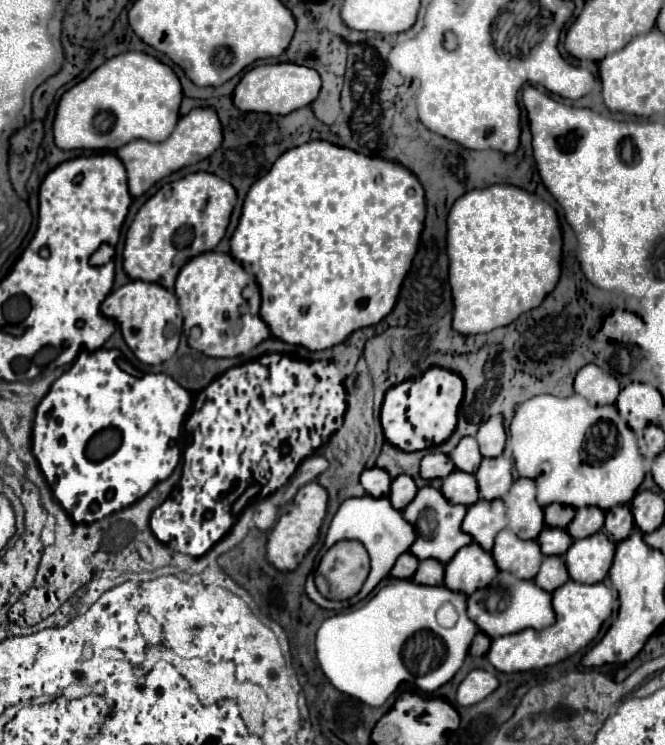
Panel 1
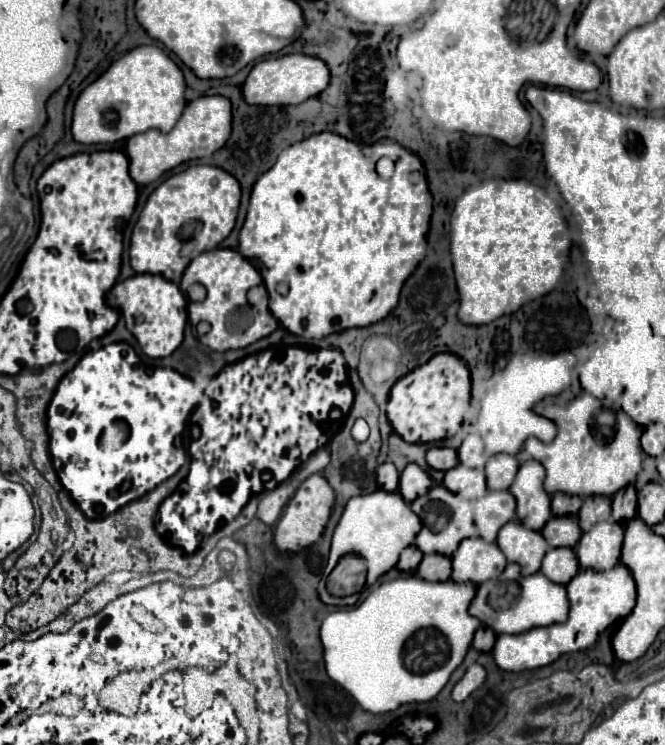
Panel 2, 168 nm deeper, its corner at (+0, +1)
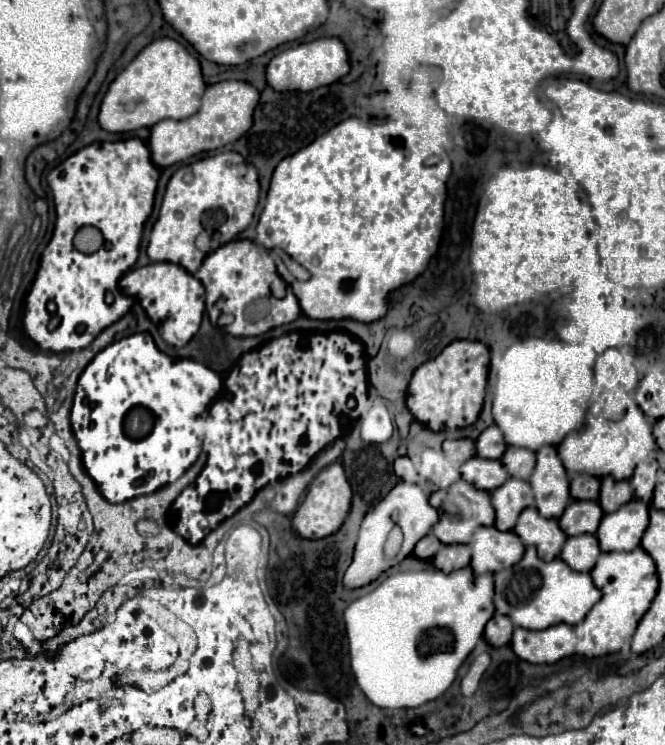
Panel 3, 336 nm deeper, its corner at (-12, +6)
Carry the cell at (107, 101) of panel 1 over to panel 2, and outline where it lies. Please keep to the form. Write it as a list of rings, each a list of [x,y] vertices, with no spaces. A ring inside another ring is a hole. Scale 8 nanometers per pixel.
[[[156,45],[128,51],[108,71],[90,83],[76,99],[72,137],[78,143],[116,143],[148,129],[168,133],[184,111],[184,75],[178,65]]]

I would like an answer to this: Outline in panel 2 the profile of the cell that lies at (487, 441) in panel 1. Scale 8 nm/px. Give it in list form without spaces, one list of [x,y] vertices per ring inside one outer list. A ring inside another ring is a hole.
[[[562,351],[552,357],[514,355],[504,369],[490,377],[488,393],[482,401],[482,411],[478,417],[478,433],[484,439],[488,453],[518,455],[522,451],[524,439],[530,435],[546,443],[556,437],[556,425],[532,413],[532,407],[546,395],[556,395],[570,385],[572,363],[576,363],[576,357],[570,351]]]

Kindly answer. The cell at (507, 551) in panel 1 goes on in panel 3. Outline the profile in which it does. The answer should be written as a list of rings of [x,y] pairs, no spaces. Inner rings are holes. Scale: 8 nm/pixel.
[[[534,506],[524,510],[524,514],[520,514],[514,532],[520,534],[524,544],[536,546],[540,558],[544,558],[546,562],[550,562],[560,554],[568,538],[566,534],[562,534],[556,518],[540,516],[540,512]]]

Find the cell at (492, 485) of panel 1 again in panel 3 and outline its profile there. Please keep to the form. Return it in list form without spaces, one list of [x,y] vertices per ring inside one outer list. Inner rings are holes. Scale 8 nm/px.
[[[510,446],[504,456],[502,456],[502,462],[508,470],[508,474],[512,478],[530,478],[534,466],[536,466],[536,454],[528,448],[516,448],[516,446]]]

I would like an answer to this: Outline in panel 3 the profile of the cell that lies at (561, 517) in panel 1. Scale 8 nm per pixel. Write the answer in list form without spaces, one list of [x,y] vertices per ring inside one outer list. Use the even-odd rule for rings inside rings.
[[[584,474],[572,476],[570,478],[570,494],[572,494],[572,498],[598,500],[600,478],[596,478],[596,476],[584,476]]]

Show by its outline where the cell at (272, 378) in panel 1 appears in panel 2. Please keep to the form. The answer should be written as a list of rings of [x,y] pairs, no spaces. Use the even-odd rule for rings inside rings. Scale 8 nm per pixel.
[[[278,327],[272,335],[260,339],[260,343],[252,343],[252,347],[246,347],[244,351],[238,351],[238,355],[242,355],[242,359],[234,361],[234,363],[228,363],[212,381],[210,385],[202,391],[202,399],[200,403],[196,405],[196,411],[192,411],[192,421],[196,423],[196,427],[200,429],[200,437],[190,441],[188,443],[188,455],[190,455],[190,471],[186,475],[186,479],[180,483],[180,487],[168,497],[164,499],[164,503],[160,505],[158,509],[158,515],[156,515],[156,529],[158,529],[158,535],[172,547],[178,547],[180,551],[192,555],[200,549],[200,545],[206,541],[206,537],[210,537],[214,531],[218,531],[220,527],[224,527],[228,521],[232,521],[240,511],[242,507],[248,503],[250,497],[256,497],[264,491],[270,491],[270,489],[276,489],[284,479],[288,479],[288,475],[310,455],[314,453],[316,449],[328,445],[328,441],[342,429],[346,417],[348,417],[348,411],[352,407],[352,399],[354,399],[354,393],[352,393],[352,385],[348,381],[348,369],[346,369],[346,363],[344,363],[344,357],[342,357],[342,351],[338,347],[332,347],[328,345],[328,341],[316,341],[316,339],[298,339],[294,337],[292,333],[288,333],[286,329]]]

